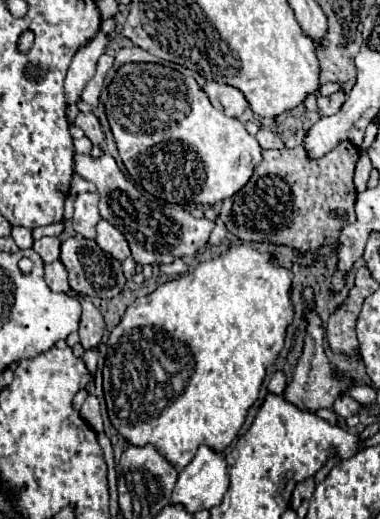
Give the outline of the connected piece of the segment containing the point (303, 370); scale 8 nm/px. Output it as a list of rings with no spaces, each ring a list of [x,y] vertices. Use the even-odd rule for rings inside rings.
[[[306,287],[302,291],[302,297],[304,297],[304,301],[308,305],[308,313],[304,315],[304,319],[308,323],[308,327],[306,327],[306,339],[304,339],[304,353],[302,353],[302,357],[298,361],[298,367],[294,371],[292,383],[284,391],[284,397],[286,397],[286,401],[294,403],[296,407],[314,413],[314,411],[318,411],[322,407],[332,407],[332,403],[336,401],[336,397],[346,389],[348,379],[336,379],[334,377],[334,367],[328,361],[328,357],[324,355],[324,349],[322,349],[324,327],[322,327],[320,315],[314,311],[314,289]]]

